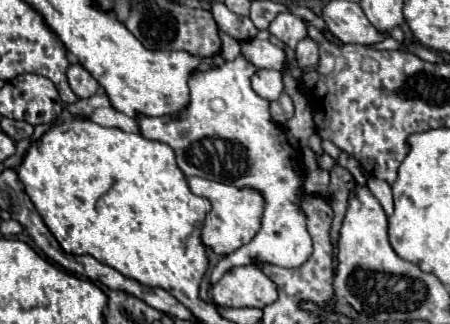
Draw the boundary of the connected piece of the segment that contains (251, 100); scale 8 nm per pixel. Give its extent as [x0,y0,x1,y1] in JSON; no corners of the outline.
[136,56,312,282]

